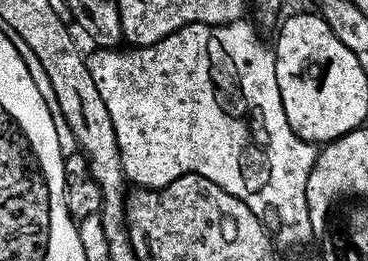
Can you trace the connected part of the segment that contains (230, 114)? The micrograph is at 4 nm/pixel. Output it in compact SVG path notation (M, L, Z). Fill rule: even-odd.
M248 21L223 23L217 27L211 27L205 23L191 23L182 29L178 29L172 35L167 35L162 41L158 41L149 47L137 47L129 50L128 63L124 59L91 59L87 60L90 69L90 77L94 77L94 85L98 85L98 97L106 105L106 113L110 113L110 121L114 125L114 137L118 143L118 153L122 161L125 180L129 184L140 189L159 189L170 185L178 177L183 175L201 175L206 181L214 181L226 193L238 197L258 217L260 222L268 228L274 236L275 242L280 243L304 243L314 235L308 216L306 205L306 181L310 177L310 169L314 165L318 154L317 144L307 143L305 139L299 139L290 129L290 121L286 121L286 109L282 109L282 97L278 89L278 77L276 76L276 57L271 46L268 47L260 40L260 35L248 24ZM132 79L132 87L136 91L128 91L128 82ZM140 111L145 115L144 123L140 123Z

